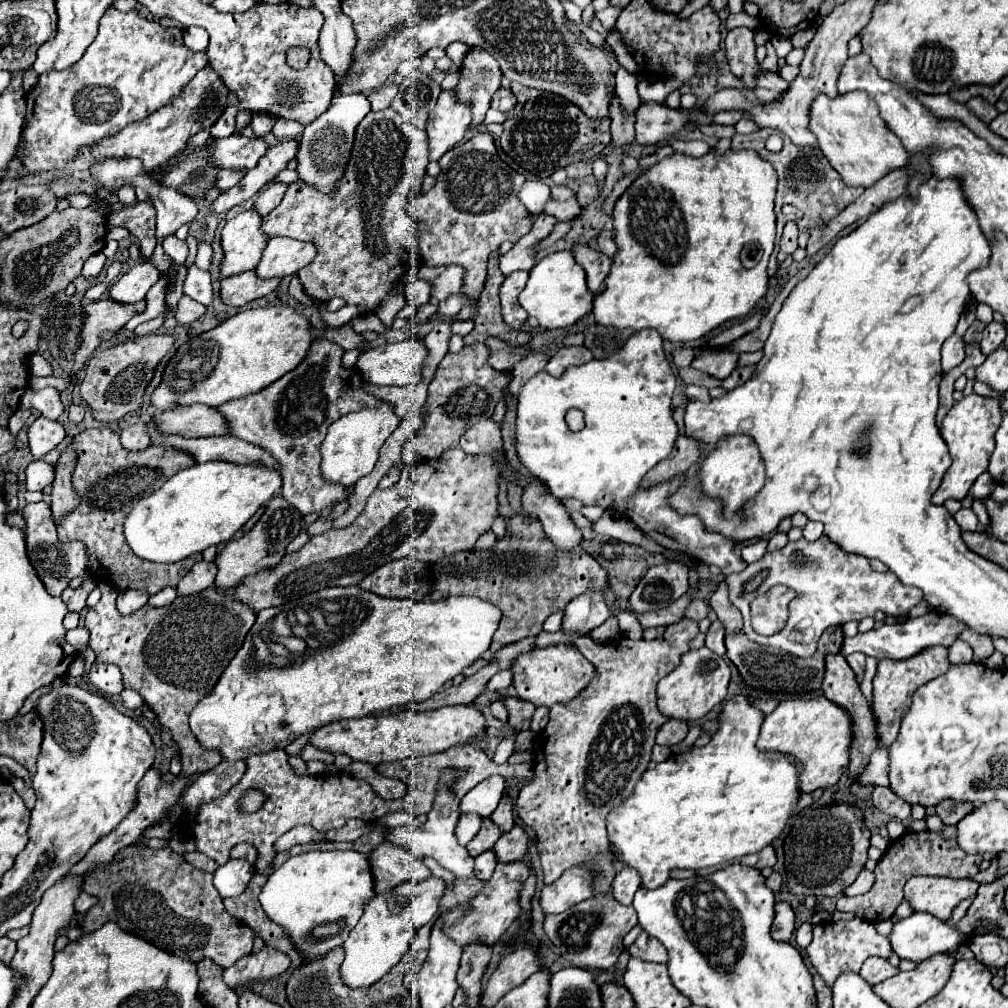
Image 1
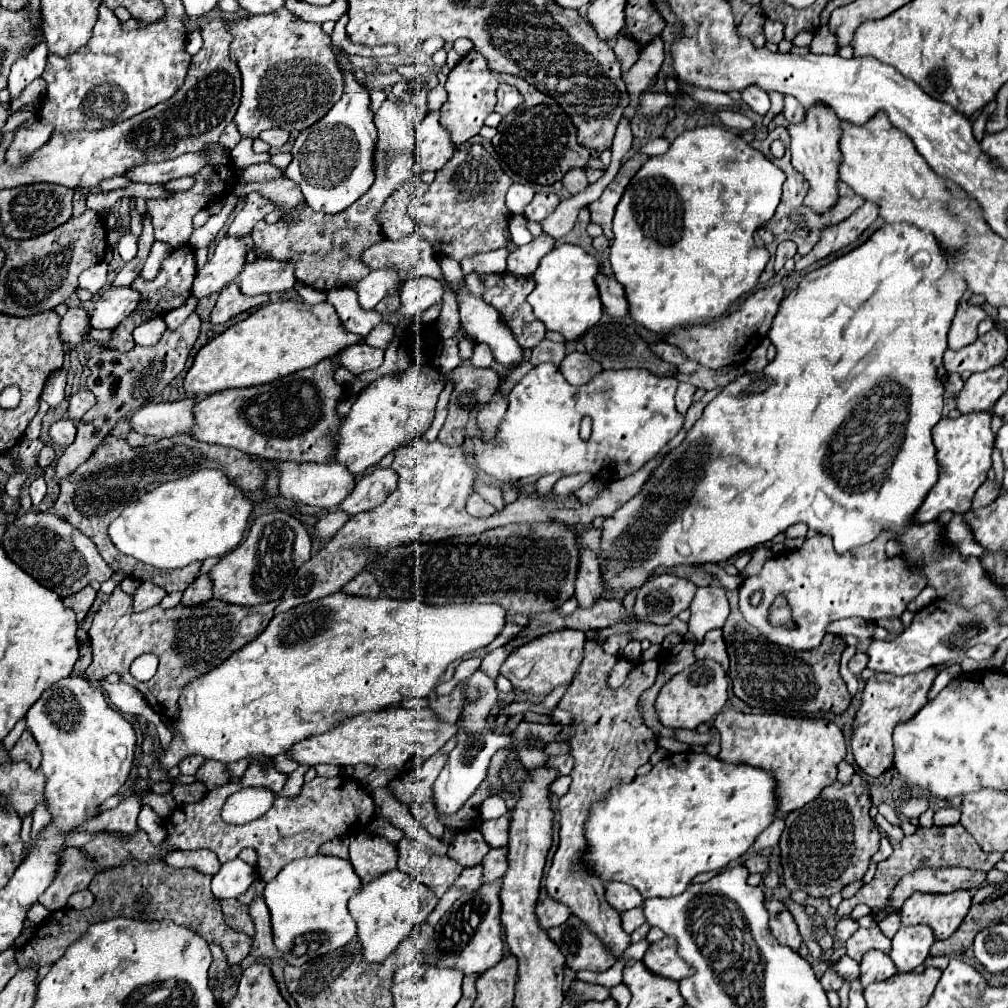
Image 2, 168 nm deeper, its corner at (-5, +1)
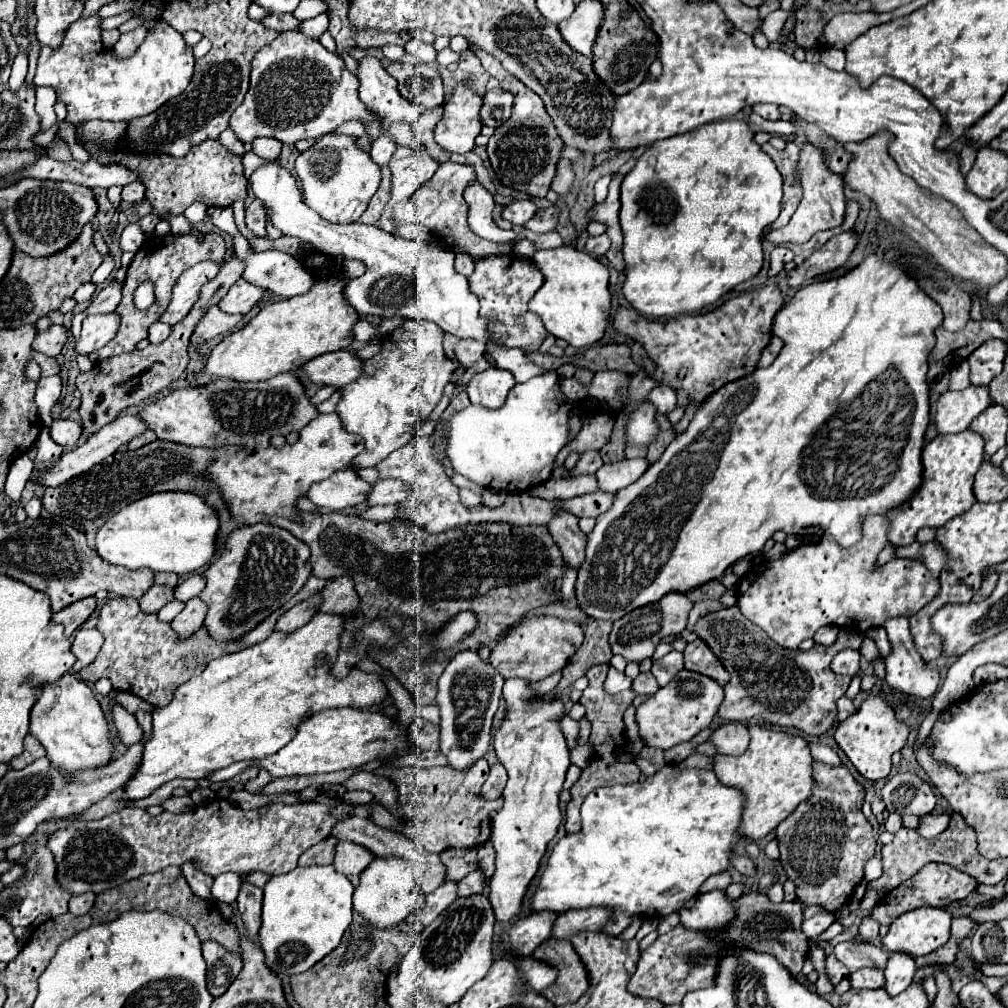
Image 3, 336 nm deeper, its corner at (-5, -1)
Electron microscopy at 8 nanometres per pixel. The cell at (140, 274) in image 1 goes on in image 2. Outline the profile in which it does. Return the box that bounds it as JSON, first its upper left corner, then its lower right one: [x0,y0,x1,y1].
[91,288,139,330]

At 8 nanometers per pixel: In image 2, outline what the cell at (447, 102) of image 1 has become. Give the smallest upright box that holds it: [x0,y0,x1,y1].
[413,110,455,176]

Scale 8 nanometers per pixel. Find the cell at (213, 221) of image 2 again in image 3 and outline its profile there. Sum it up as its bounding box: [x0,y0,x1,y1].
[169,216,193,234]

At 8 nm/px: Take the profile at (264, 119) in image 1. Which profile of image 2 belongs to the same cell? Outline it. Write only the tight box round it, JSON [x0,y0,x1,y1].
[259,130,289,150]

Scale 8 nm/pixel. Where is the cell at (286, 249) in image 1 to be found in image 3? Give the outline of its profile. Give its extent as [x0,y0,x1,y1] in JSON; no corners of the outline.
[219,278,267,314]

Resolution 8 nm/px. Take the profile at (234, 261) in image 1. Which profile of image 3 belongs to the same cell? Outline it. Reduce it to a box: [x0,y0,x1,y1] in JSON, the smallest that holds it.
[161,262,221,324]

